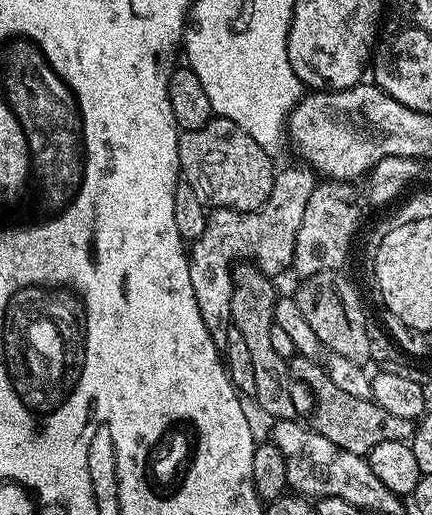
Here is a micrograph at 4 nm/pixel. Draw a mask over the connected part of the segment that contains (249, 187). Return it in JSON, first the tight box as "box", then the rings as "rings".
{"box":[179,116,277,213],"rings":[[[212,116],[205,127],[197,127],[197,131],[183,131],[179,135],[179,172],[182,180],[196,192],[197,199],[211,209],[236,209],[242,213],[260,209],[273,191],[277,169],[271,166],[271,161],[272,154],[257,147],[257,142],[245,135],[237,123],[224,117]]]}

